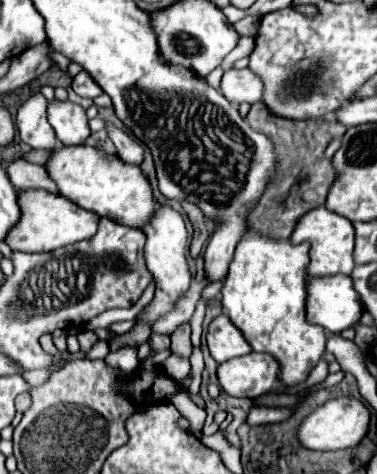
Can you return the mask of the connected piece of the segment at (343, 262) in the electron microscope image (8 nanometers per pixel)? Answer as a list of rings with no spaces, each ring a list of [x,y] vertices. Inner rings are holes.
[[[324,205],[318,209],[312,209],[298,221],[298,229],[294,229],[292,241],[310,241],[310,277],[330,277],[330,275],[350,275],[356,267],[354,263],[354,227],[352,223],[338,215],[328,211]]]

